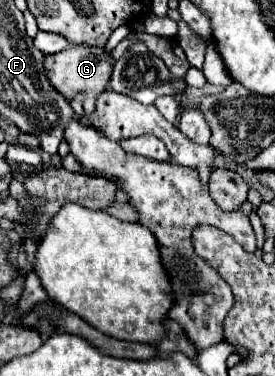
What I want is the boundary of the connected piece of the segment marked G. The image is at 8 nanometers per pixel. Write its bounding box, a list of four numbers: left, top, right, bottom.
[44,46,112,114]

